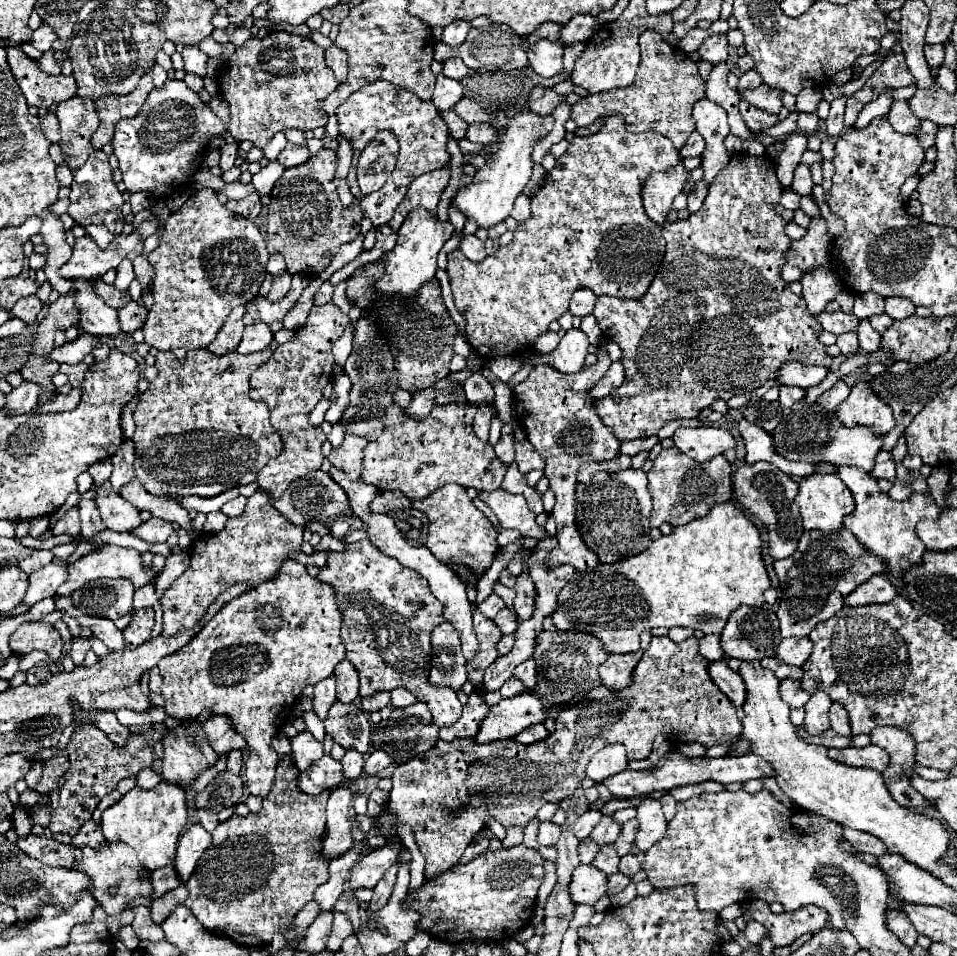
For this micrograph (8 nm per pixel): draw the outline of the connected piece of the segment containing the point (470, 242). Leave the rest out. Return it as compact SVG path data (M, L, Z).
M475 235L465 237L465 239L461 241L459 249L461 249L461 253L463 253L467 259L471 259L471 261L475 261L475 263L479 263L479 261L483 261L483 259L487 257L483 243L481 243Z

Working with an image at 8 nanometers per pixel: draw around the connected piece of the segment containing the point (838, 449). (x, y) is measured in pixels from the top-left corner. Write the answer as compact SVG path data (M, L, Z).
M803 401L791 405L789 409L783 409L783 419L779 421L779 427L771 433L775 451L783 455L789 461L807 461L807 463L821 463L829 461L833 465L847 465L847 467L859 467L863 471L871 471L875 465L875 455L881 451L883 437L877 437L867 427L845 427L837 421L833 411L823 411L817 403L807 405Z

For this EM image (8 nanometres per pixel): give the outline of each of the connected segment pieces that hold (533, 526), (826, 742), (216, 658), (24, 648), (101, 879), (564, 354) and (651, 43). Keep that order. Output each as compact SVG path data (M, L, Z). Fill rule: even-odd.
M495 489L491 493L481 491L479 499L489 505L489 509L497 515L499 525L503 529L515 529L523 537L535 537L535 539L547 537L545 529L535 523L535 515L529 509L523 495L513 495L503 489Z
M799 727L797 735L803 737L803 741L807 741L807 743L815 743L815 745L823 745L823 747L835 747L835 749L851 747L851 739L849 737L841 737L835 731L831 731L831 729L825 731L823 735L819 735L819 737L813 737L813 735L807 735L807 731L803 727Z
M287 559L271 581L223 605L183 649L159 661L165 713L175 719L195 719L203 711L227 717L247 741L247 789L251 795L265 797L279 763L271 739L289 719L301 689L333 675L335 665L345 657L339 629L335 587L311 577L295 559Z
M35 621L21 625L10 637L10 648L13 653L25 655L35 649L43 649L55 661L61 655L63 639L51 623Z
M29 833L27 837L17 837L17 847L23 853L27 853L29 857L35 857L35 859L39 859L41 863L45 863L49 867L69 867L69 869L87 873L91 883L93 883L93 895L95 895L95 899L99 899L99 905L107 911L107 915L117 917L129 907L129 903L133 899L153 895L153 881L149 879L149 871L143 869L143 865L139 863L135 851L131 851L131 847L127 847L125 843L107 845L103 851L93 851L89 847L77 849L73 845L57 843L51 837ZM111 885L115 885L115 895L109 893Z
M569 329L565 337L559 341L557 349L547 357L537 359L535 363L547 363L561 373L577 373L585 365L589 339L581 329Z
M645 31L639 37L639 47L641 47L641 63L637 69L635 83L623 89L585 95L571 109L571 119L577 123L577 127L589 127L601 115L621 113L625 117L627 129L631 129L633 133L655 131L671 139L675 149L681 149L687 137L695 131L691 107L705 97L705 81L697 71L697 63L679 47L667 45L659 33Z

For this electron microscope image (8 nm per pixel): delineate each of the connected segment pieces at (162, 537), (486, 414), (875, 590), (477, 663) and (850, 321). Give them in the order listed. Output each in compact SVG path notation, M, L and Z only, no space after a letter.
M151 517L149 521L141 523L141 527L133 533L149 543L165 543L167 537L173 533L173 525L161 517Z
M479 405L479 411L477 411L475 421L473 421L473 431L475 431L475 435L481 441L487 441L489 439L489 423L491 423L491 417L493 417L493 409L489 405Z
M873 575L865 583L861 583L851 595L847 595L847 607L873 605L873 603L889 603L895 597L897 589L885 575Z
M477 609L473 611L473 621L475 621L475 633L479 639L479 653L475 655L475 659L467 661L467 671L473 685L479 687L483 671L495 661L495 643L503 637L503 633L491 619L485 619Z
M823 311L819 315L819 323L821 323L823 331L835 333L835 335L857 331L857 327L859 327L859 319L853 313L845 313L845 311L837 311L837 313Z

